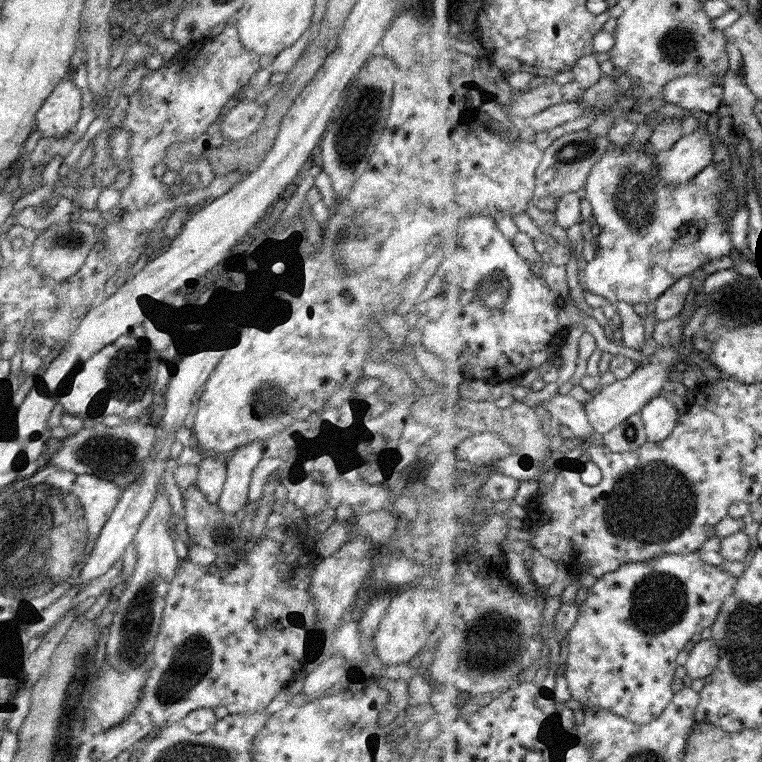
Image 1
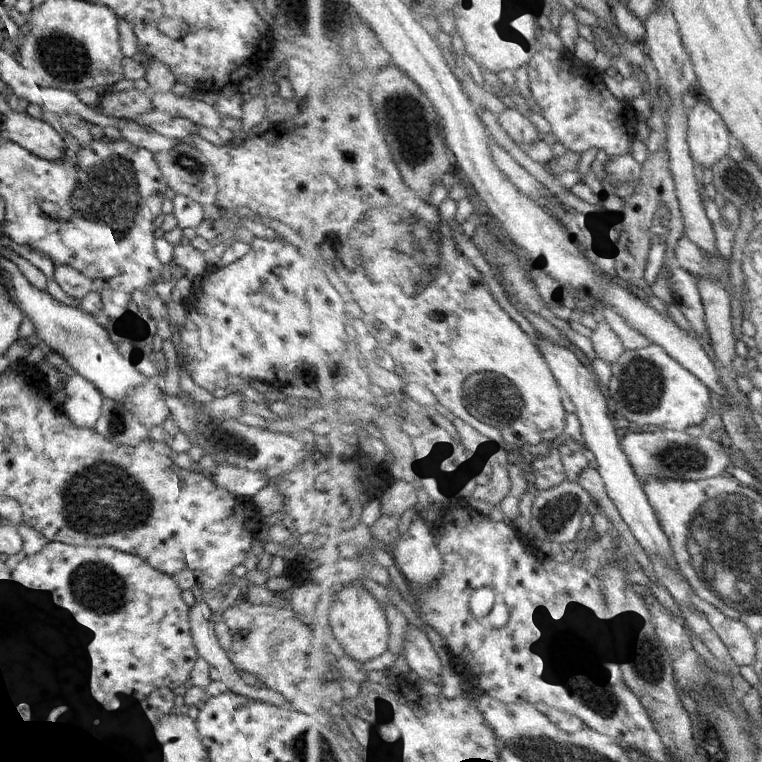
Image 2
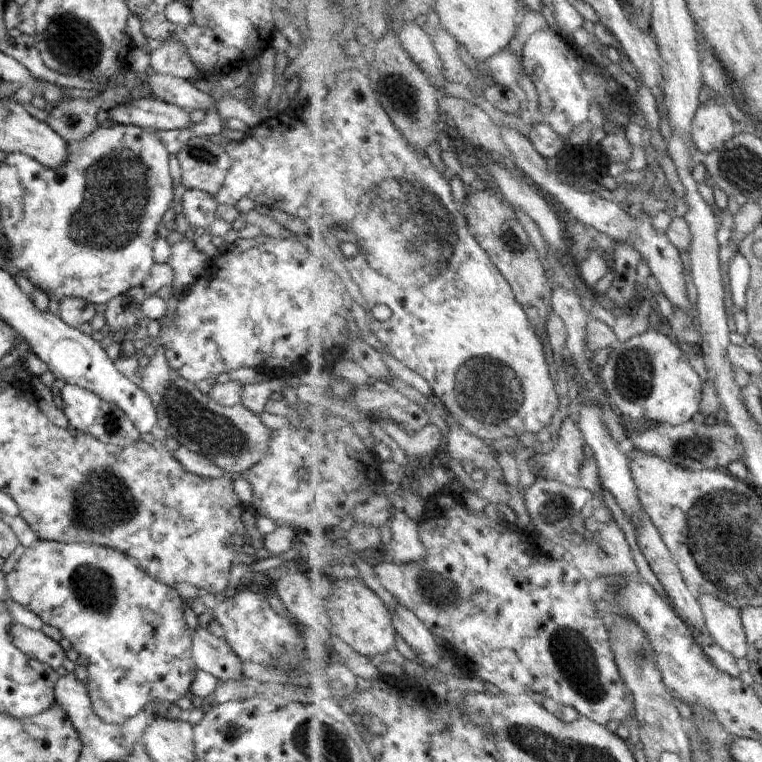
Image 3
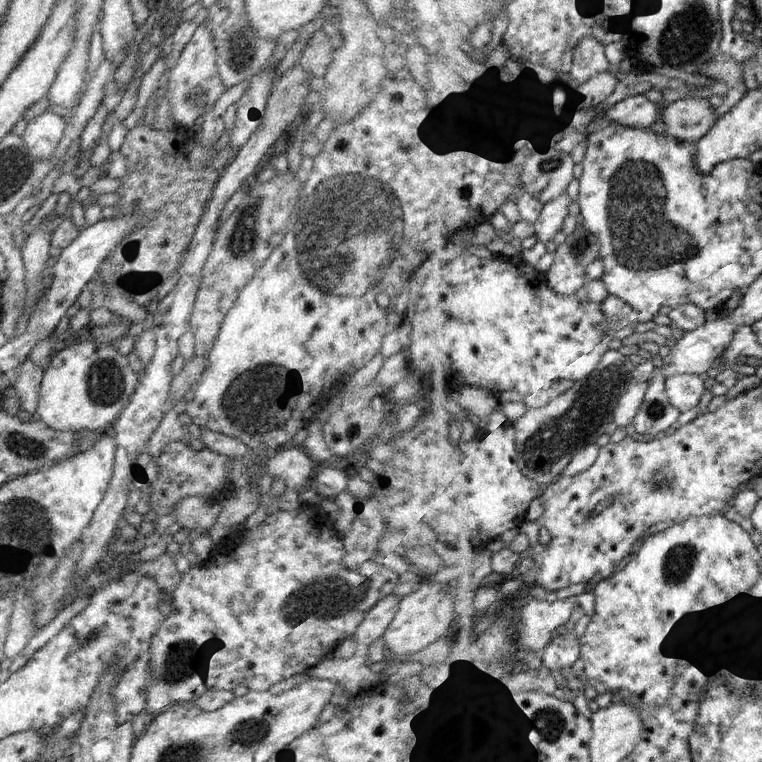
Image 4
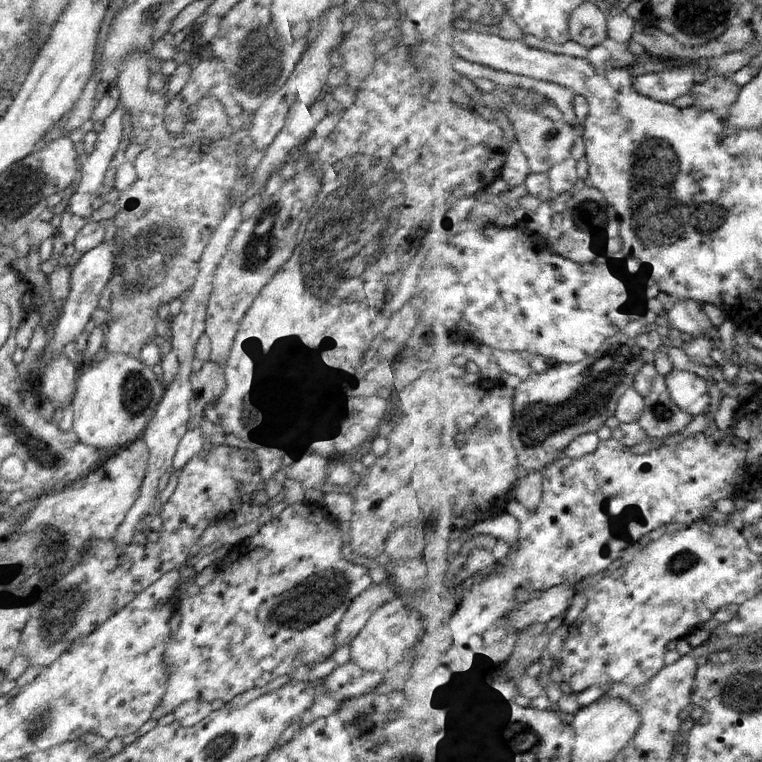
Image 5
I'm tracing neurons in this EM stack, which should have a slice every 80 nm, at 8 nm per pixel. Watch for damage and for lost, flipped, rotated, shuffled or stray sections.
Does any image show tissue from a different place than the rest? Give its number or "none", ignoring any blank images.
none

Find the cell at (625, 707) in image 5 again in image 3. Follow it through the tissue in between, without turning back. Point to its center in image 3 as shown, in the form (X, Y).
(167, 743)

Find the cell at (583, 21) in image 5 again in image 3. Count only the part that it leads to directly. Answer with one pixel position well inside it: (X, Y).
(168, 58)

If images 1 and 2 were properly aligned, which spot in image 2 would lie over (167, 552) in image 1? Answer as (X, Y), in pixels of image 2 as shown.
(599, 555)

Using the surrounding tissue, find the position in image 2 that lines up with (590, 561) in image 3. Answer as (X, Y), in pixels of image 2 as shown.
(598, 566)

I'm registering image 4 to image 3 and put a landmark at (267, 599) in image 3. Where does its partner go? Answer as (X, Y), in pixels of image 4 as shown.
(511, 601)

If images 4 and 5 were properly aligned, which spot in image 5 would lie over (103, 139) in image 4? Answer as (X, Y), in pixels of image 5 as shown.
(116, 154)

